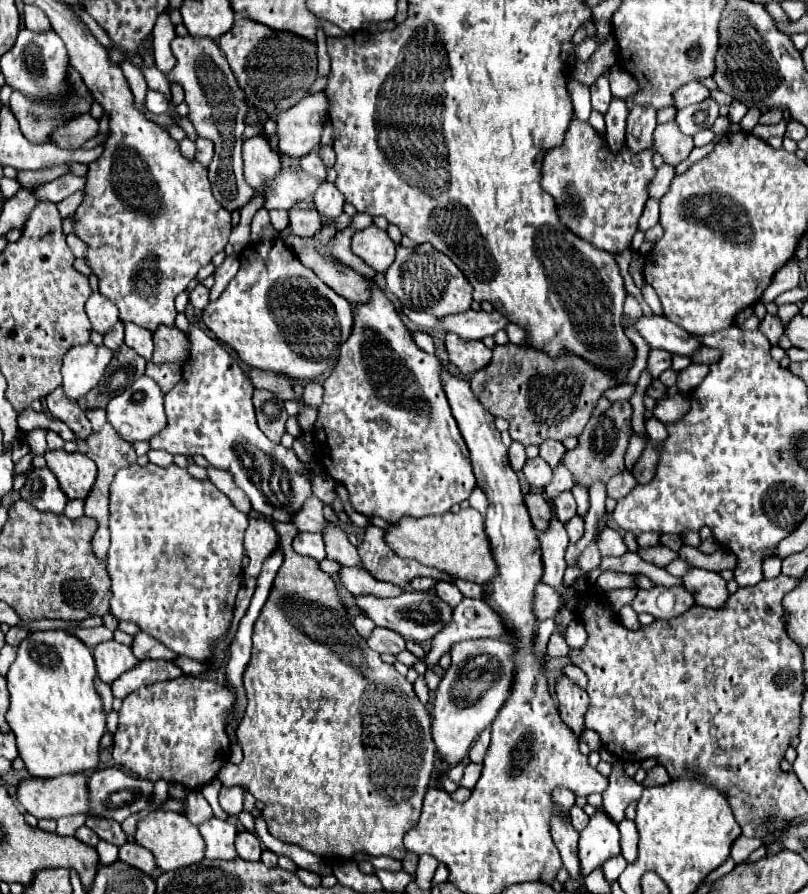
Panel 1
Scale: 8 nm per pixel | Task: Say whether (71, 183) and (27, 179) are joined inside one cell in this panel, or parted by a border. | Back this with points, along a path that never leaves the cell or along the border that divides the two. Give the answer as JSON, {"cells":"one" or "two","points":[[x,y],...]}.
{"cells":"two","points":[[33,191],[38,186],[50,183],[51,181],[55,181],[55,179],[58,179],[63,175],[69,174],[70,172]]}

